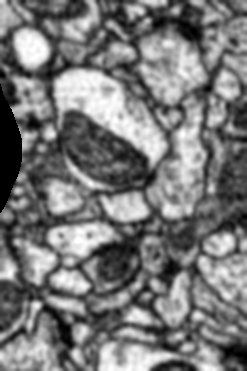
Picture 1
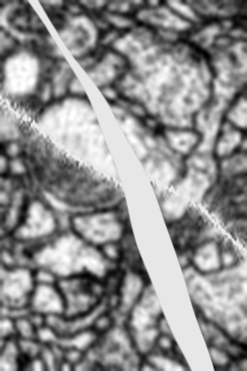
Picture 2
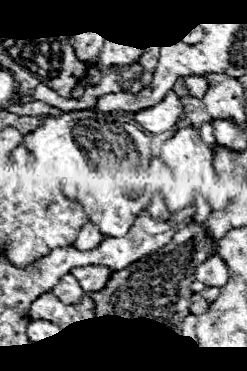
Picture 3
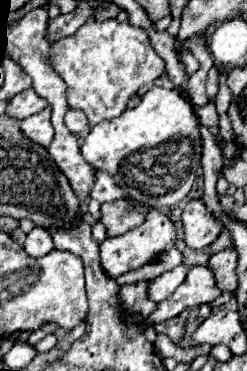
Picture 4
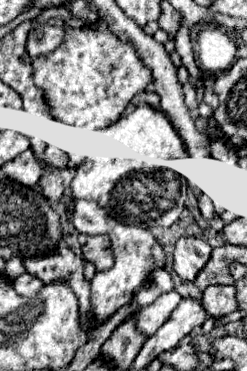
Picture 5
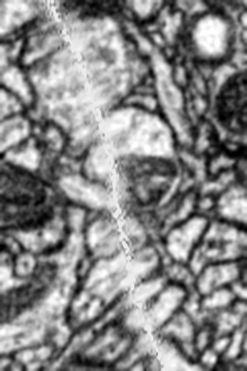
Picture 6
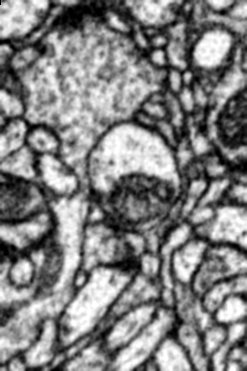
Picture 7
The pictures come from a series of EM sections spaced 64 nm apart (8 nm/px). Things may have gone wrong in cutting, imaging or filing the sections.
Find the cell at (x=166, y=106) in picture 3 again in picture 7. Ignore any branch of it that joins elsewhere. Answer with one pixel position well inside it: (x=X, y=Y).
(x=185, y=262)

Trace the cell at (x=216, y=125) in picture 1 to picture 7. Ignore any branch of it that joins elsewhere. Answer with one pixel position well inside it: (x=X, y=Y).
(x=22, y=164)

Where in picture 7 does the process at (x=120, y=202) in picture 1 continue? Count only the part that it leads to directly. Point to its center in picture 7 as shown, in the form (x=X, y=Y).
(x=100, y=248)

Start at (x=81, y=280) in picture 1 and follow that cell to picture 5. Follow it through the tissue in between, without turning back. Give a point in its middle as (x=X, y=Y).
(x=151, y=319)

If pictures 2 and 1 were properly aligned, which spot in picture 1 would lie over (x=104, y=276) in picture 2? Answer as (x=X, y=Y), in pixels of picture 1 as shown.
(x=138, y=257)

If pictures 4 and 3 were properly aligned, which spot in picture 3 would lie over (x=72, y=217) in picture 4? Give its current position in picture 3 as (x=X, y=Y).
(x=186, y=243)

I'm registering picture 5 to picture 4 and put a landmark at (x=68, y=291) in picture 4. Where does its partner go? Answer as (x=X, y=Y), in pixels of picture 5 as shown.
(x=64, y=327)

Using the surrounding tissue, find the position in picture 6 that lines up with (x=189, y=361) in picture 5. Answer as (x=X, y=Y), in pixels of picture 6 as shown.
(x=178, y=341)

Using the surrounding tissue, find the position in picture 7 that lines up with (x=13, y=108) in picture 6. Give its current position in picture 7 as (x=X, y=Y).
(x=12, y=110)

